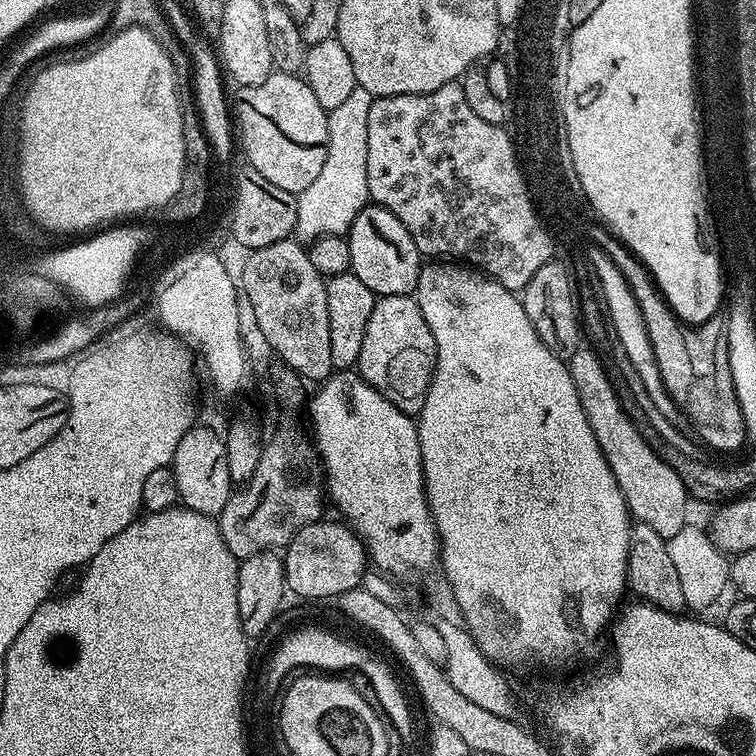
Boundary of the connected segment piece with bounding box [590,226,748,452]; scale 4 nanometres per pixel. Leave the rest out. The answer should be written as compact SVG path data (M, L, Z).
M596 226L591 229L591 243L598 245L601 250L618 266L622 278L630 286L634 294L634 302L638 302L638 310L642 310L642 322L646 322L646 334L650 334L650 346L654 350L654 358L658 362L658 374L662 374L662 382L674 398L674 402L679 406L684 417L688 419L689 425L709 444L712 448L717 448L720 452L732 452L735 448L740 448L746 444L748 431L744 425L744 415L742 406L738 406L738 394L734 390L734 378L730 370L728 361L728 322L723 315L717 314L710 317L704 324L685 324L669 306L664 298L664 293L656 285L652 275L648 273L644 264L629 250L621 240L617 240L615 235L607 227Z

